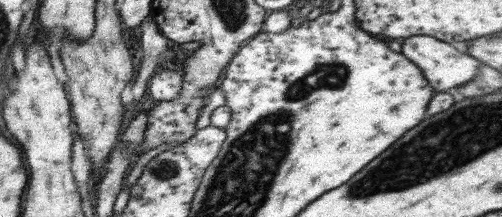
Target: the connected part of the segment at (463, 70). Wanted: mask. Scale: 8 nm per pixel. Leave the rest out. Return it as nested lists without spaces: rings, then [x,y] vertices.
[[[417,35],[403,39],[400,53],[412,61],[424,74],[425,81],[433,87],[434,92],[444,92],[451,87],[459,87],[463,83],[469,83],[477,77],[477,69],[482,65],[479,61],[458,45],[450,44],[427,35]]]

